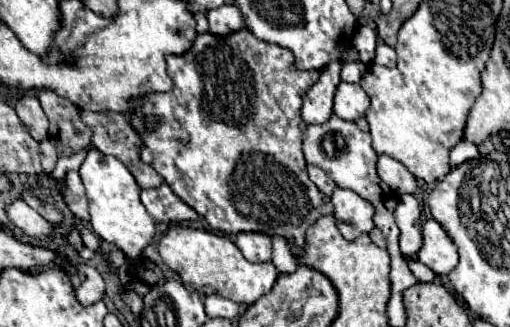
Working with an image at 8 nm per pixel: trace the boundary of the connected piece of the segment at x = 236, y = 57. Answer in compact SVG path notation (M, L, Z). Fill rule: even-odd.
M240 29L240 31L236 31L228 37L214 37L210 33L198 35L194 39L192 47L186 53L168 55L166 63L168 63L168 75L172 77L174 87L168 93L144 95L142 105L130 113L130 123L142 139L140 159L144 163L148 163L150 167L154 167L164 177L164 181L170 185L170 189L184 203L188 203L198 215L202 215L210 223L212 229L220 229L228 235L236 235L240 231L260 231L260 233L268 233L268 235L282 235L284 239L294 239L298 245L304 245L306 229L310 225L314 225L320 217L334 211L334 205L332 205L330 197L320 193L314 183L310 185L310 179L308 179L308 173L306 173L306 161L304 161L304 155L302 155L302 137L304 137L304 129L306 129L306 123L300 117L302 99L304 99L306 91L310 89L310 85L316 83L316 77L320 73L300 73L294 67L294 57L292 57L292 53L288 53L288 49L280 49L278 45L268 45L268 43L252 37L252 33L248 33L248 29ZM146 117L156 117L158 119L158 127L154 131L146 131L146 125L144 125Z

